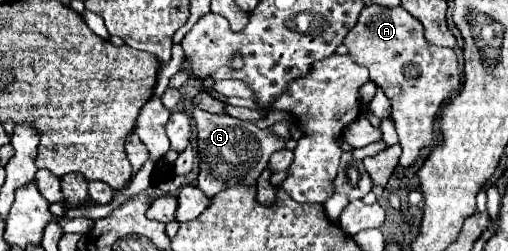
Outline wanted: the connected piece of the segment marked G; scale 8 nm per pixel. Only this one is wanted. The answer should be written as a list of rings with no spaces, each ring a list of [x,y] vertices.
[[[198,107],[192,109],[192,117],[198,131],[198,155],[200,175],[198,189],[206,197],[214,197],[218,191],[232,185],[256,185],[256,179],[266,169],[268,157],[284,147],[284,141],[266,129],[258,129],[252,121],[242,121],[230,115],[214,115]]]

